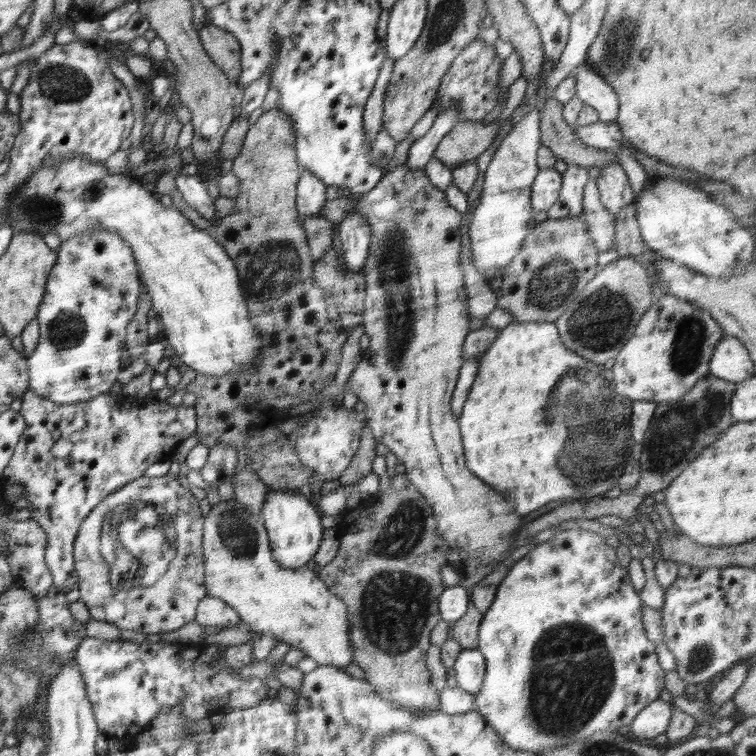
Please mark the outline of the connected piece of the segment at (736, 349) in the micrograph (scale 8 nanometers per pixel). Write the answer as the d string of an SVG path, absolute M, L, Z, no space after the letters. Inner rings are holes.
M723 335L713 351L710 374L726 381L744 382L755 374L755 367L744 343L736 336Z

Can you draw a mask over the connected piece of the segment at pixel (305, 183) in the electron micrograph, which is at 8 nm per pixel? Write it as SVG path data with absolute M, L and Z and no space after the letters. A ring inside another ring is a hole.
M301 169L300 180L296 186L296 208L298 215L320 217L320 210L326 202L326 183L312 172Z

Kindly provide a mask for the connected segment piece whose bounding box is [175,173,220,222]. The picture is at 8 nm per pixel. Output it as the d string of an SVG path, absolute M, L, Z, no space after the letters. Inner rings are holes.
M177 173L176 190L181 197L208 222L217 222L220 218L214 213L214 199L208 194L206 184L197 175Z

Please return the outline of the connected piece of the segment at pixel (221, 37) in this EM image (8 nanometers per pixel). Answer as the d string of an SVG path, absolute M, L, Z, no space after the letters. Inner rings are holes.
M204 24L198 28L198 36L206 53L210 55L214 64L224 71L234 87L241 71L240 43L226 28L221 29L216 25Z

